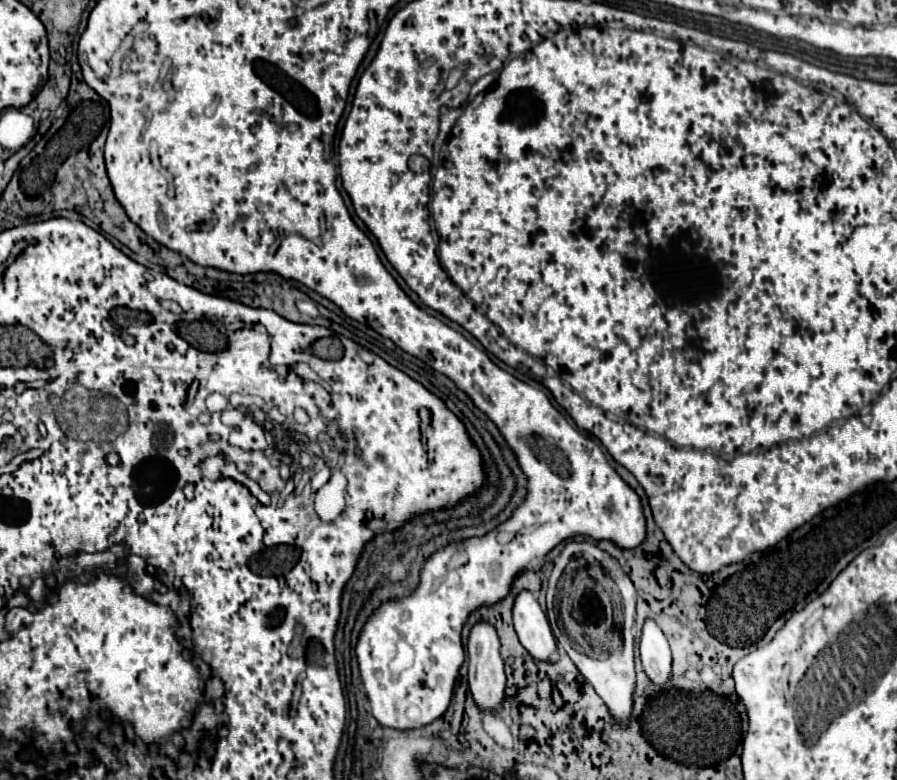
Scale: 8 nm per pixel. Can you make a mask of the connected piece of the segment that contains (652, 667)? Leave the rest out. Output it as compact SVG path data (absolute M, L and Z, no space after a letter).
M645 621L643 625L639 657L647 677L657 687L665 687L671 681L671 649L665 635L653 621Z

